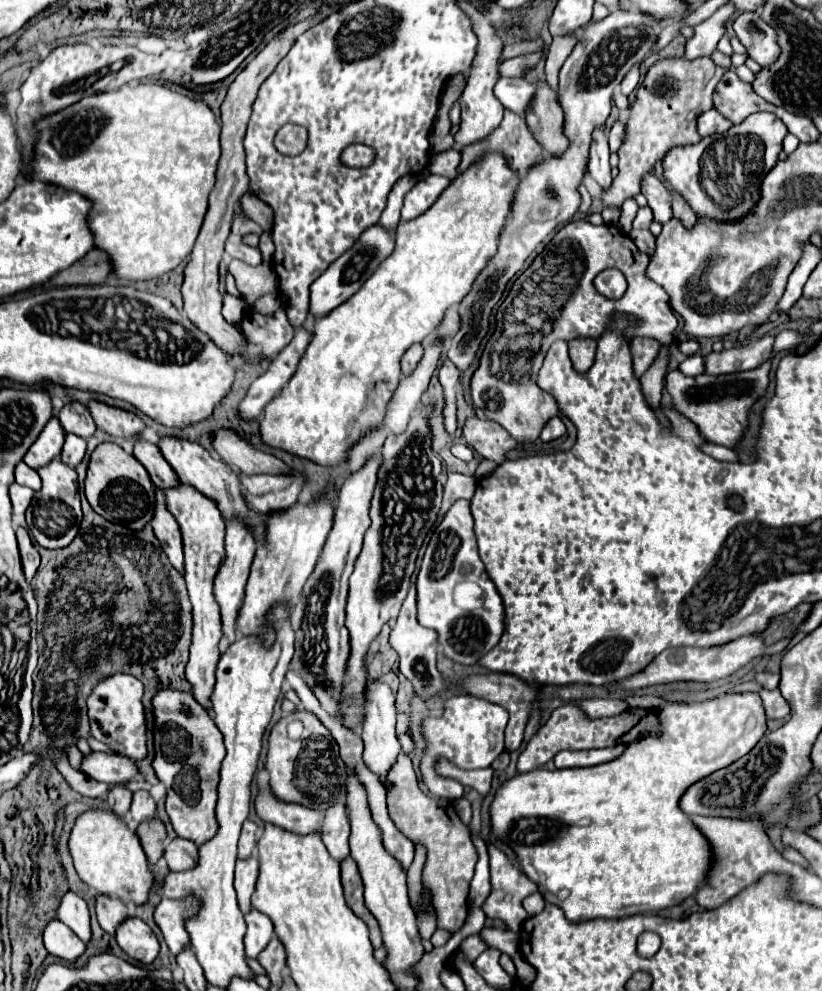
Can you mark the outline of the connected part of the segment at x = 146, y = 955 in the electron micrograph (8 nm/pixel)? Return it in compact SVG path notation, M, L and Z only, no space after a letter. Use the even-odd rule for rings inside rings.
M131 918L127 920L127 924L121 924L119 932L115 934L115 940L131 960L137 960L141 964L151 964L159 954L159 942L153 930L139 918ZM125 926L135 926L135 928L129 928L125 932Z

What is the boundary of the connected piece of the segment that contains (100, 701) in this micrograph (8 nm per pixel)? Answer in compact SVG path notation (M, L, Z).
M115 674L99 682L87 700L91 736L107 744L113 752L119 752L121 756L127 756L135 762L147 758L147 718L141 698L143 698L143 684L135 676Z

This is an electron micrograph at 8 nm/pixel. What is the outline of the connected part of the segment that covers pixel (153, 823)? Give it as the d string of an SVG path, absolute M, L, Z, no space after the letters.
M159 818L155 820L147 820L147 824L139 824L137 828L137 836L141 840L141 846L147 854L149 864L157 864L157 860L163 856L165 848L163 848L163 840L165 840L165 826Z

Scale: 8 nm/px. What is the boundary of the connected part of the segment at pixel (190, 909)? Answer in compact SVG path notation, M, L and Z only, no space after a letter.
M185 896L183 900L163 898L161 904L155 908L155 922L163 930L165 942L173 956L191 946L191 938L185 930L185 924L191 916L197 916L197 912L199 900L195 896Z

